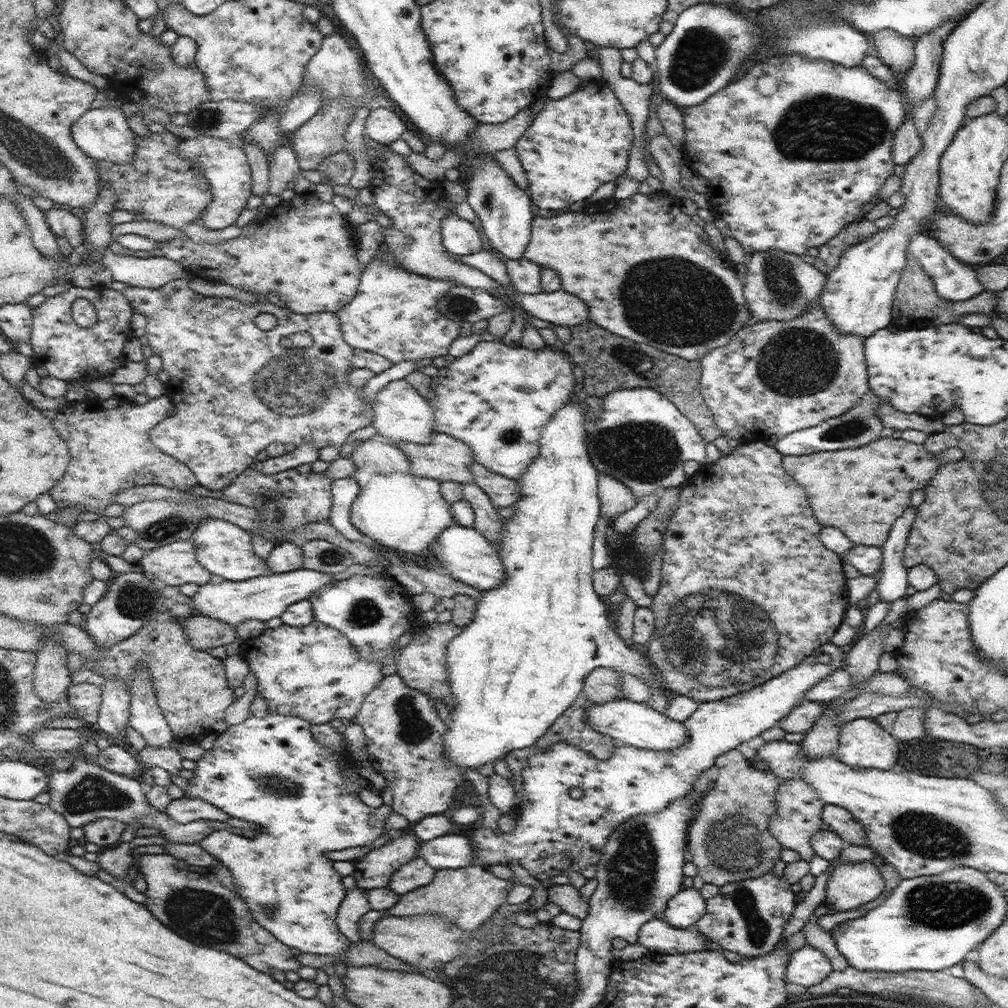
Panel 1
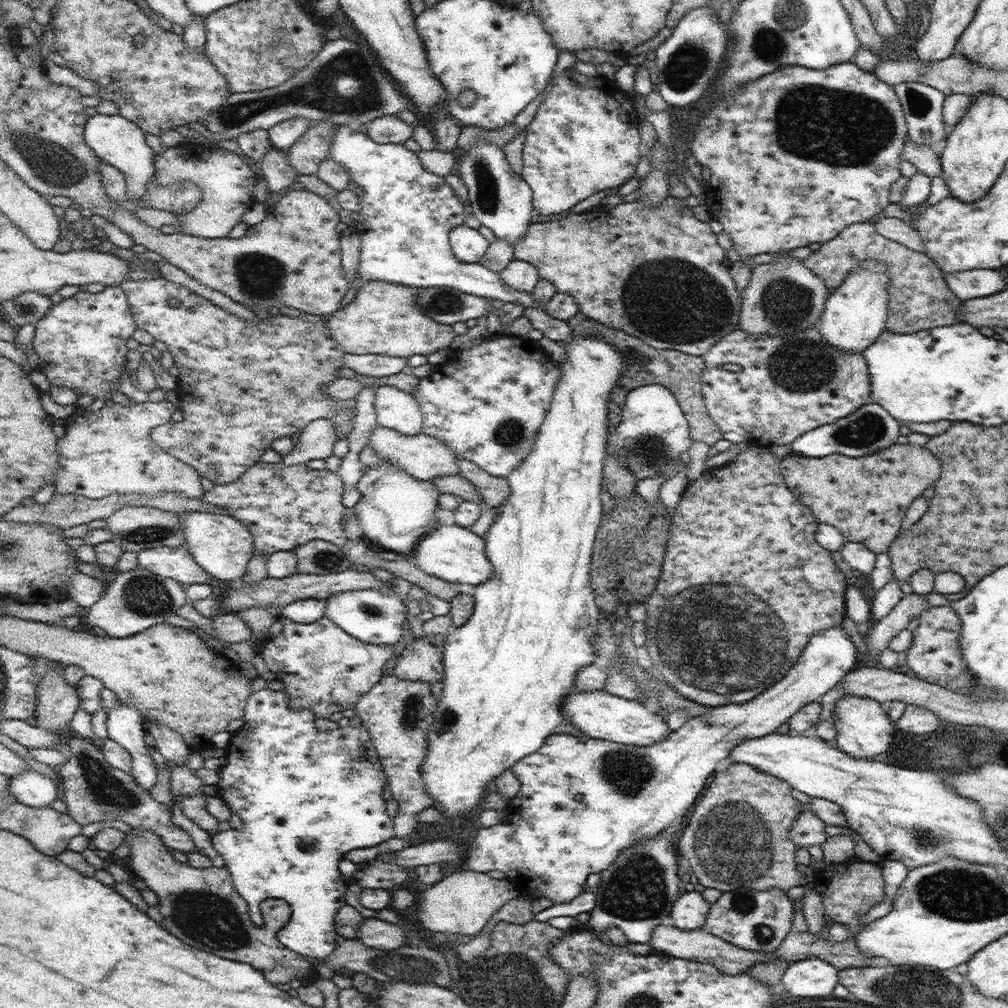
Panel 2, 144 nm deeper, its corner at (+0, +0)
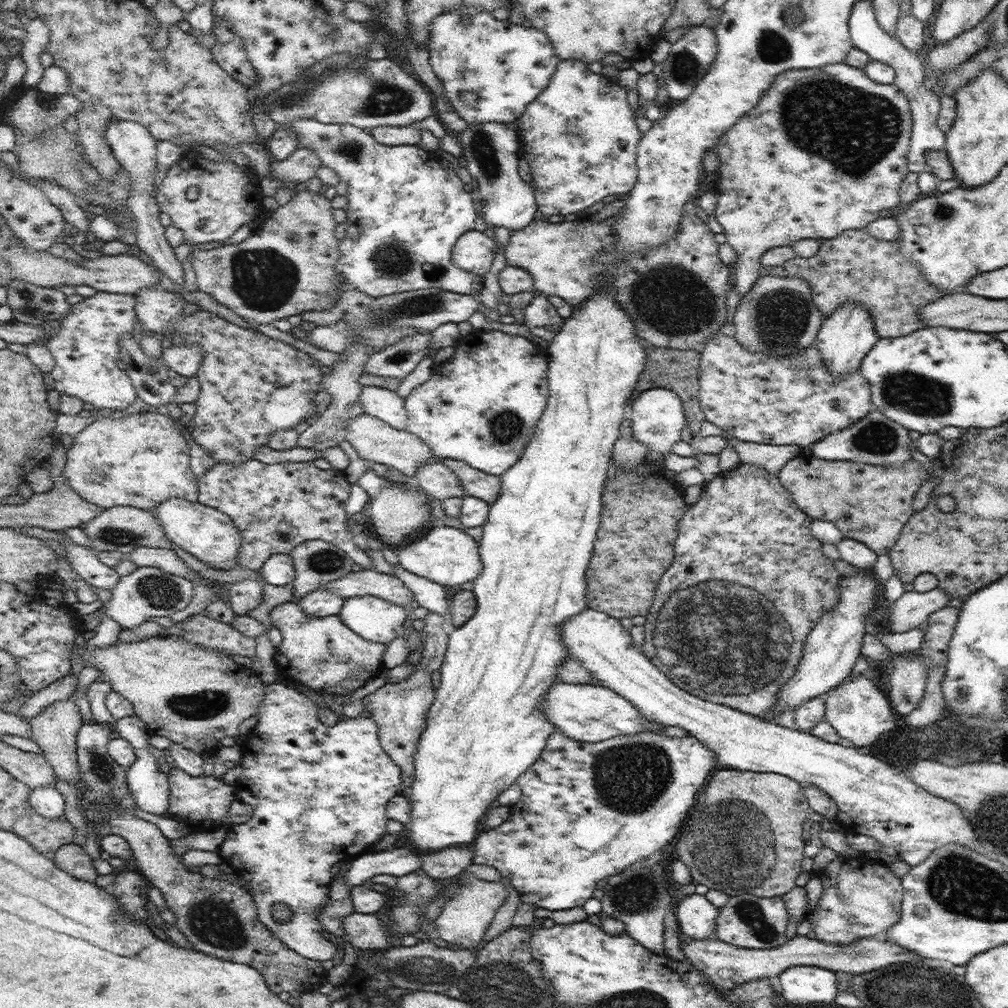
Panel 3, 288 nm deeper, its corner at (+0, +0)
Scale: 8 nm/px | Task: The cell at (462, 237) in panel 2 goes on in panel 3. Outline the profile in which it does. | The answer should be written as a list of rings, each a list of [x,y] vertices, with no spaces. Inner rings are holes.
[[[469,230],[455,242],[451,250],[451,262],[471,274],[477,274],[483,278],[485,272],[489,272],[489,266],[499,252],[493,238],[487,238],[483,232]]]

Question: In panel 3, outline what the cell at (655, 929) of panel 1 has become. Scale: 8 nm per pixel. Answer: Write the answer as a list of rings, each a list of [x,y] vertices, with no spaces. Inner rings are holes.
[[[811,934],[809,936],[797,936],[787,940],[785,944],[777,946],[777,948],[769,948],[769,950],[751,950],[751,948],[739,948],[733,944],[727,944],[723,940],[713,938],[705,938],[705,940],[689,940],[689,942],[681,942],[683,954],[687,956],[687,962],[693,964],[699,972],[703,972],[709,982],[717,984],[717,988],[723,990],[735,990],[737,986],[743,986],[751,980],[759,980],[759,978],[773,978],[779,976],[781,972],[785,972],[787,968],[793,966],[815,966],[815,968],[825,968],[829,972],[835,974],[865,974],[871,970],[879,970],[885,968],[889,964],[899,964],[899,962],[927,962],[925,958],[919,958],[919,954],[915,952],[907,952],[907,948],[899,948],[899,944],[891,944],[885,938],[861,938],[855,940],[853,944],[827,944],[821,940],[815,940]]]

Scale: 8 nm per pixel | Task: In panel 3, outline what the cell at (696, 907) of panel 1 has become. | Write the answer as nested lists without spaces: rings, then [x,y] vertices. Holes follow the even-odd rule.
[[[685,896],[673,906],[673,914],[677,918],[677,928],[685,938],[709,940],[715,936],[715,920],[719,916],[719,908],[715,908],[705,896]]]

